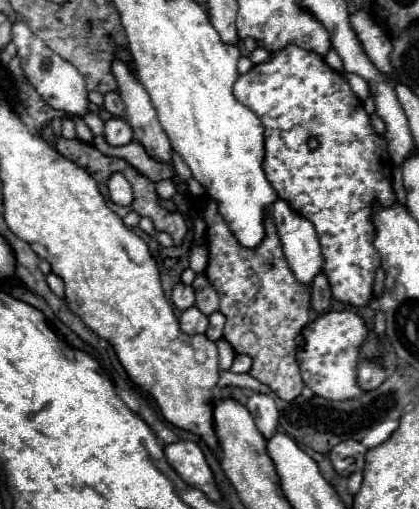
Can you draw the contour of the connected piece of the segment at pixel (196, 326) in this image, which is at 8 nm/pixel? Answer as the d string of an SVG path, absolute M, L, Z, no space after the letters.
M189 307L181 313L179 317L181 321L181 331L187 333L187 335L197 335L197 333L203 333L209 325L209 319L205 313L201 313L197 307Z

